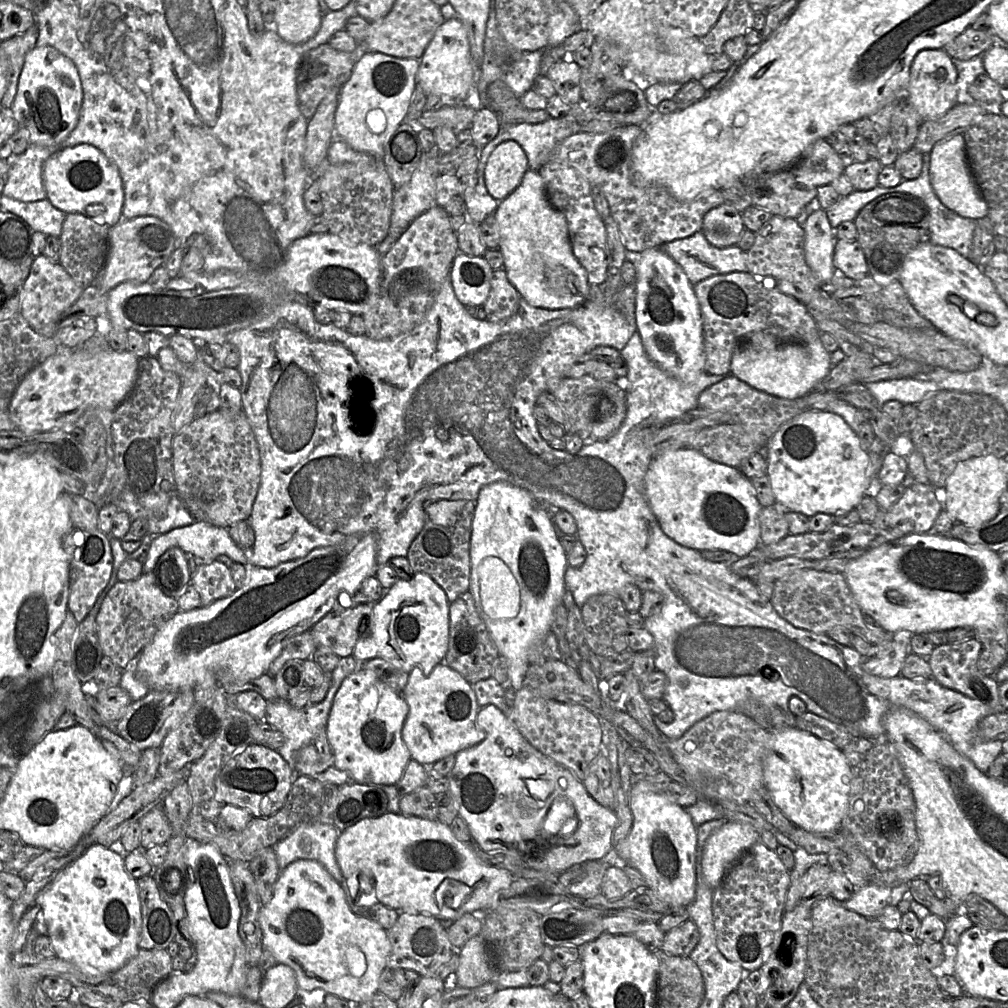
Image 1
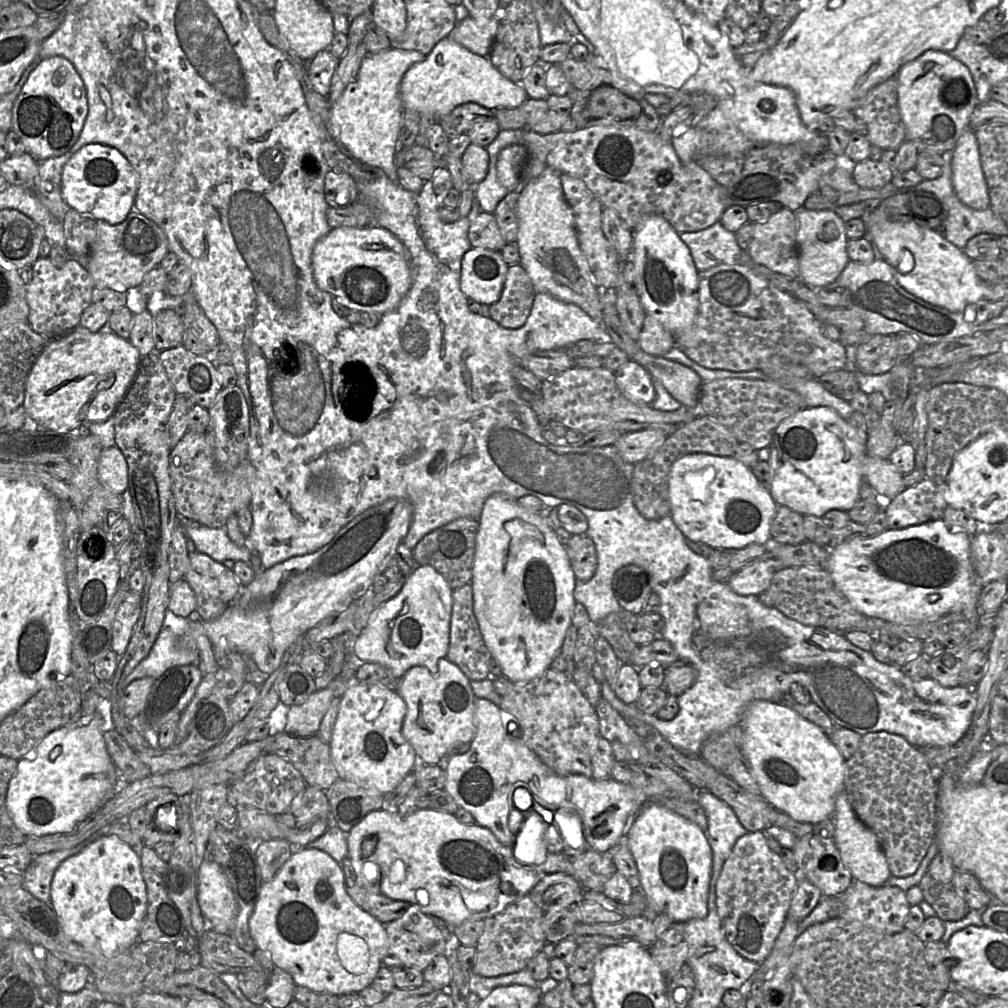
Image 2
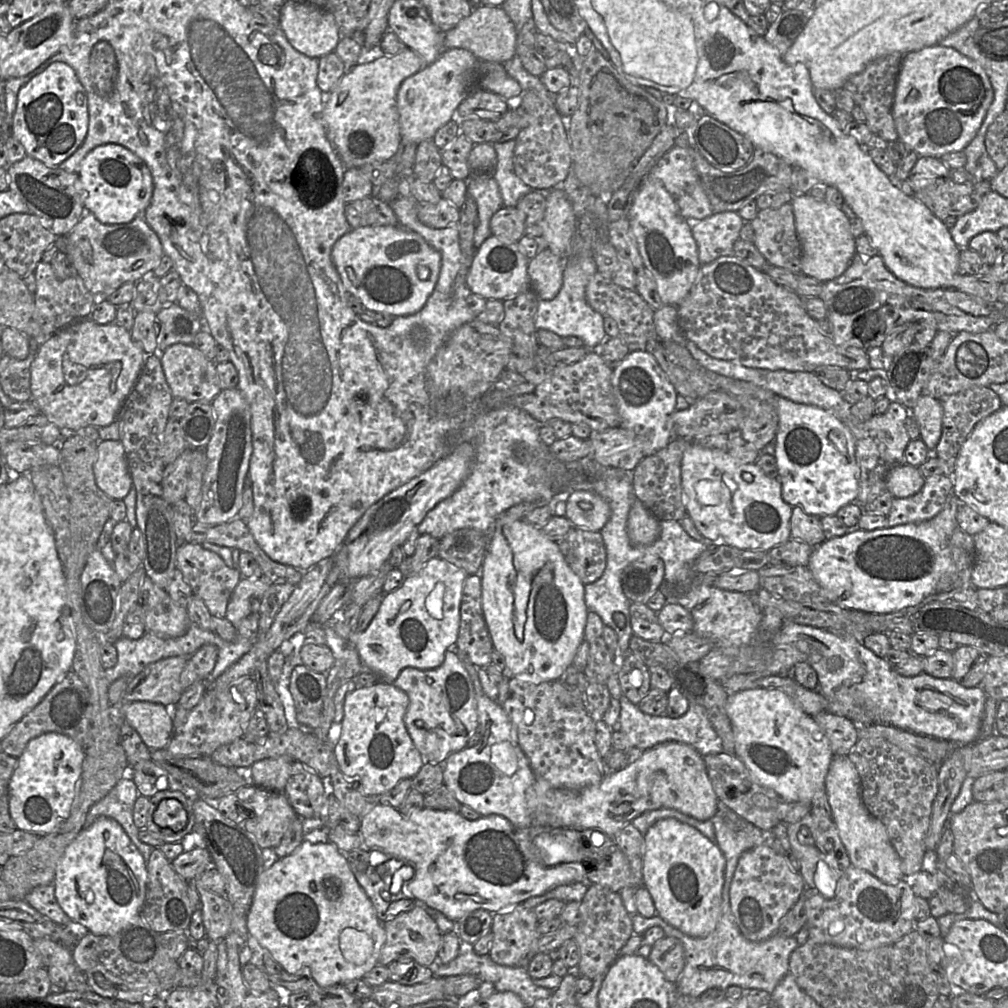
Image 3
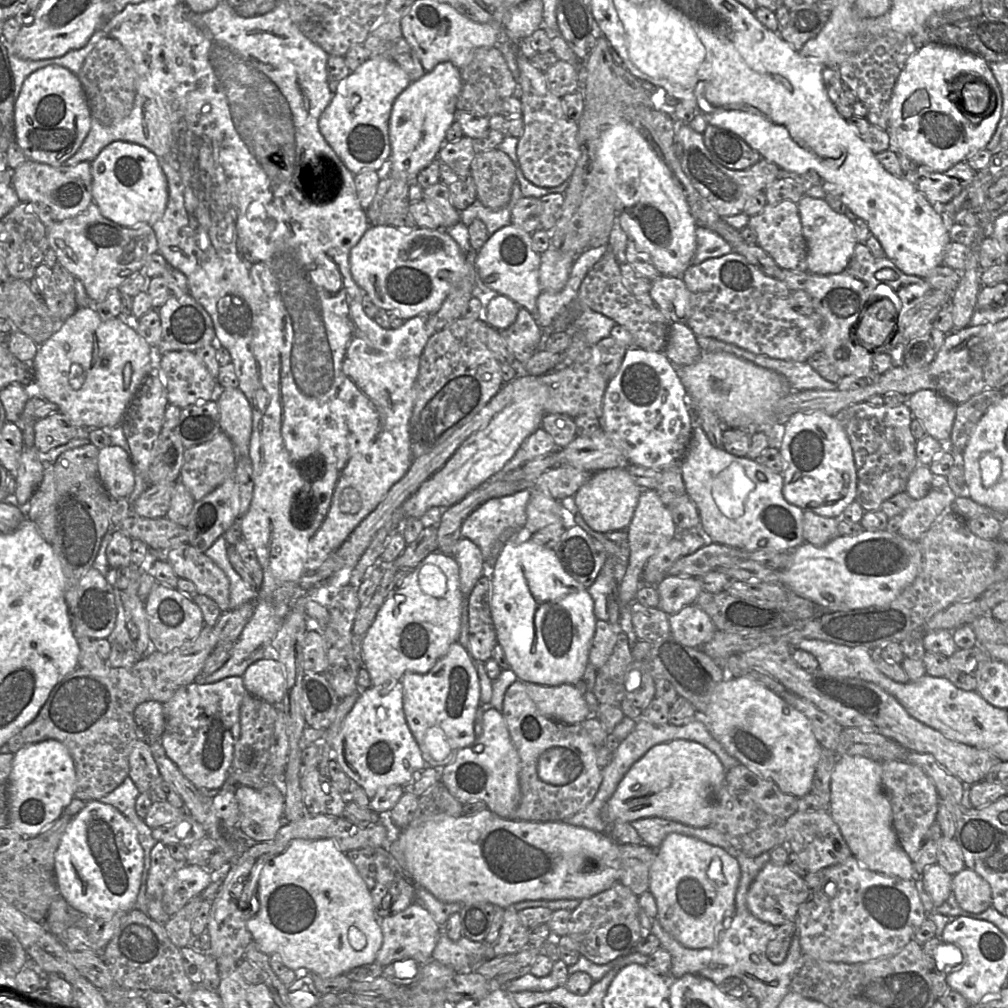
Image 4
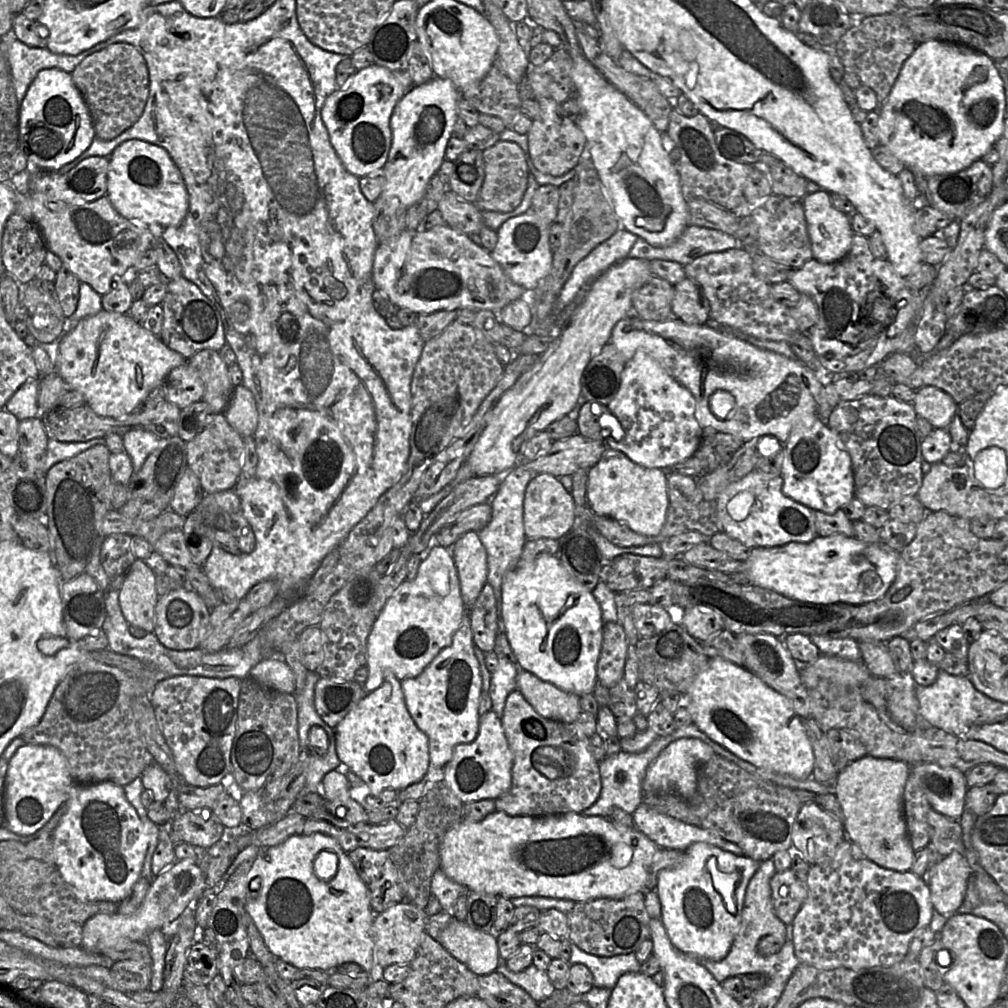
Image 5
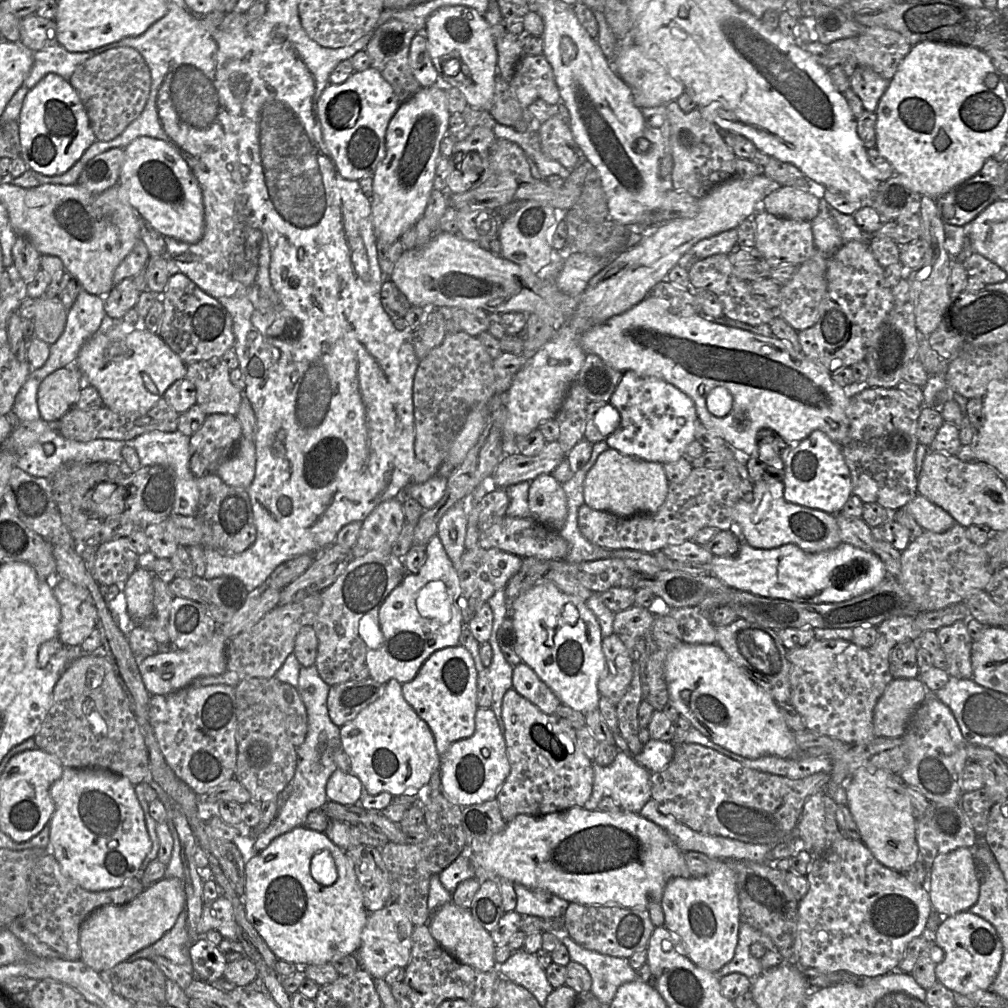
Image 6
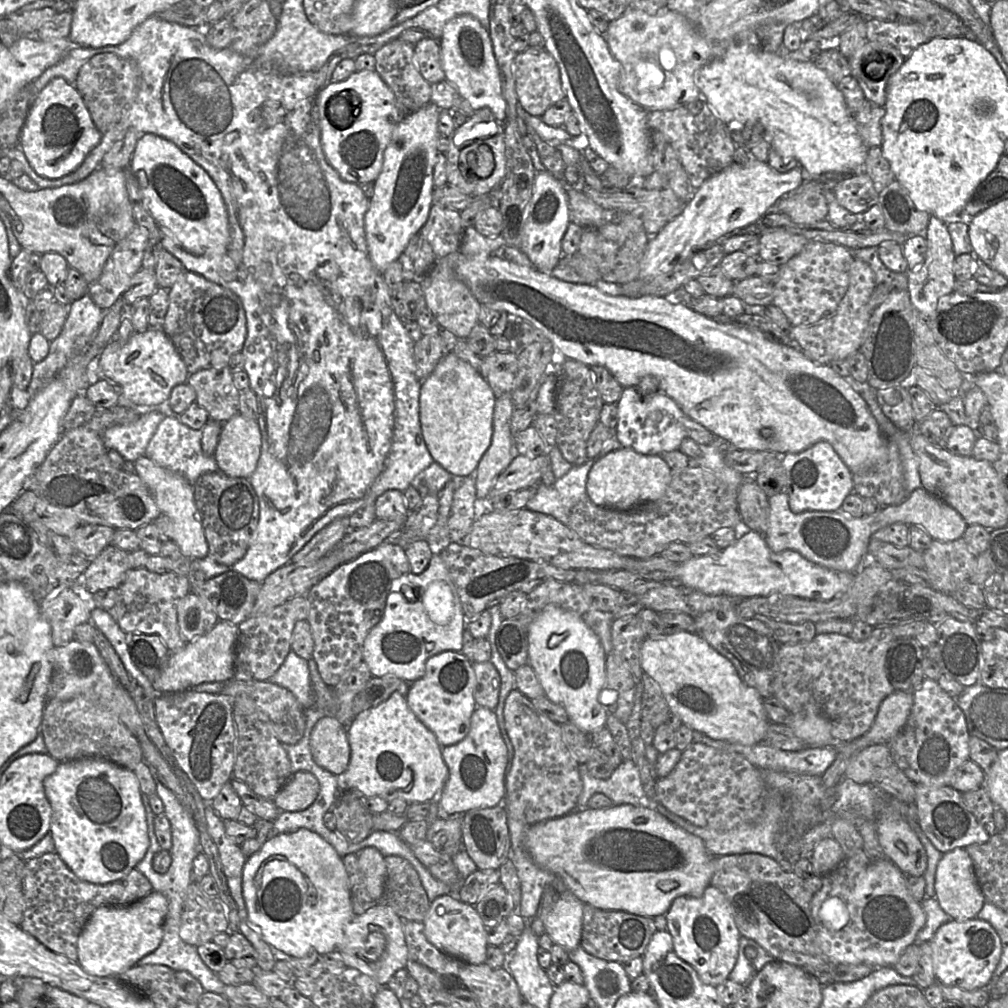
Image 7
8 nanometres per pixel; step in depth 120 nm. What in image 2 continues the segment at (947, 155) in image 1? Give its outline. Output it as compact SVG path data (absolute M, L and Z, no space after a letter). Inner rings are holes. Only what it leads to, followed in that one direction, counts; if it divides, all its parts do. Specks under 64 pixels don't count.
M966 129L953 149L952 185L957 198L975 210L989 208L987 182L973 129Z

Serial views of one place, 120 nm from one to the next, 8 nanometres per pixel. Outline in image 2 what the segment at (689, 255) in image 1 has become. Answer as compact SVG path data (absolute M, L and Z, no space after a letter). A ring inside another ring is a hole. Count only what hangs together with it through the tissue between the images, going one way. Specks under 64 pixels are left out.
M717 221L711 227L697 232L681 233L699 272L720 264L741 264L742 249L736 240L736 233L724 228Z

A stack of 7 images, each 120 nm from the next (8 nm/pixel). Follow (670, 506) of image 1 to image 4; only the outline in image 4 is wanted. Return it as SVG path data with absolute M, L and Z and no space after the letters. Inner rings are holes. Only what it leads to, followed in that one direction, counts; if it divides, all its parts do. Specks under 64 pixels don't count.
M699 424L692 427L680 470L685 494L697 506L702 530L714 543L746 552L788 551L804 543L803 510L783 497L782 474L770 471L756 460L735 457L713 446Z

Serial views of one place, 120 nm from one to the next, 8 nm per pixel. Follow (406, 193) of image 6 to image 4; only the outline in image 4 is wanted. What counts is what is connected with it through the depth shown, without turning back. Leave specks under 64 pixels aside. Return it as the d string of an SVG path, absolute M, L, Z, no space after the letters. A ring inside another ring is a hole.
M446 61L412 81L397 96L389 119L391 154L387 169L393 178L413 182L423 168L438 158L446 131L455 120L460 91L461 70Z

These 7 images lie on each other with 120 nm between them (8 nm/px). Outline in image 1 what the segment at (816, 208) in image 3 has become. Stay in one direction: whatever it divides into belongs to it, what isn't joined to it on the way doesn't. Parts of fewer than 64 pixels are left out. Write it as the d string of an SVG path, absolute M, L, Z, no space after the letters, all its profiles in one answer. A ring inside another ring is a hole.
M817 208L802 225L804 230L804 254L808 266L822 285L834 276L833 254L837 240L826 210Z

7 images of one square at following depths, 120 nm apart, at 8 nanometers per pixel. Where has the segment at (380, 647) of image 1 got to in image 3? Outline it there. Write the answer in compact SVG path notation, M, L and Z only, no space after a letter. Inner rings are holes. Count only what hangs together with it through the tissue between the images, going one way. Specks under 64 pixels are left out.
M433 557L418 573L406 578L397 590L384 594L381 606L367 629L353 637L353 646L363 664L390 684L406 667L428 670L441 666L446 652L455 647L458 639L463 585L467 577L463 569Z

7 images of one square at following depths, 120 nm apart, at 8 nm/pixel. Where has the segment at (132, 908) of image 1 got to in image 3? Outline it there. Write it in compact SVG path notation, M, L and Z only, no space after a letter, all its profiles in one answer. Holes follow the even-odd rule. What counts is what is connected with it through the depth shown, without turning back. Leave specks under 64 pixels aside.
M99 817L90 826L84 828L76 838L66 847L55 870L54 877L55 897L63 911L73 922L83 925L88 932L105 937L117 934L124 929L141 911L147 887L147 870L144 858L132 840L129 838L123 827L114 819L109 817Z

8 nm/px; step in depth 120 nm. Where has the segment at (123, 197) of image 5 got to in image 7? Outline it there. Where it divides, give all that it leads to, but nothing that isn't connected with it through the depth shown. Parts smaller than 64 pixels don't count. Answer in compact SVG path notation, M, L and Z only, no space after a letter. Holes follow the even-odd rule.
M152 133L141 134L141 137L138 139L135 150L131 157L129 169L132 171L138 183L147 209L150 212L151 216L156 221L158 228L162 234L162 237L169 238L174 242L175 245L195 255L204 255L204 256L220 255L225 252L230 242L230 228L227 208L219 189L217 188L214 181L211 179L211 177L207 174L207 172L204 169L202 169L199 165L197 165L185 153L183 153L175 144L173 144L172 142L163 137L160 137Z

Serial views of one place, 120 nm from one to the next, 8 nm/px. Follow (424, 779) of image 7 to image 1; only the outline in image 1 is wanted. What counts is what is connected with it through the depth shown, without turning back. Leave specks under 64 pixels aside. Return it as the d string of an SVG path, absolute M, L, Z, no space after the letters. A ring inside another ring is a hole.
M359 667L347 676L334 697L326 724L337 766L364 785L396 785L411 759L401 734L408 711L402 695L380 681L372 670Z

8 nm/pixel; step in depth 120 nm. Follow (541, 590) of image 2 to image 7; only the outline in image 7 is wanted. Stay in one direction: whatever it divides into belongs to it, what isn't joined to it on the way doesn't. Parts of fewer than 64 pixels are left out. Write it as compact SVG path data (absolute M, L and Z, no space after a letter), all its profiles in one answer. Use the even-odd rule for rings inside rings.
M554 604L547 605L528 627L528 663L535 671L546 697L548 697L553 703L562 706L566 710L570 721L573 724L590 734L606 726L608 713L605 707L599 701L599 694L606 683L606 654L598 636L586 625L582 616L564 610L563 608Z

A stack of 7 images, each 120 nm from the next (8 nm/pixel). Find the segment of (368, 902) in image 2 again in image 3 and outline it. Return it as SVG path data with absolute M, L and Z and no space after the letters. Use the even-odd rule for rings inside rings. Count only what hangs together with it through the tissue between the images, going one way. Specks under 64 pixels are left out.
M362 846L343 853L358 883L371 900L379 920L386 921L391 904L404 898L403 893L400 892L406 876L406 871L402 869L404 862L386 853L380 847Z

